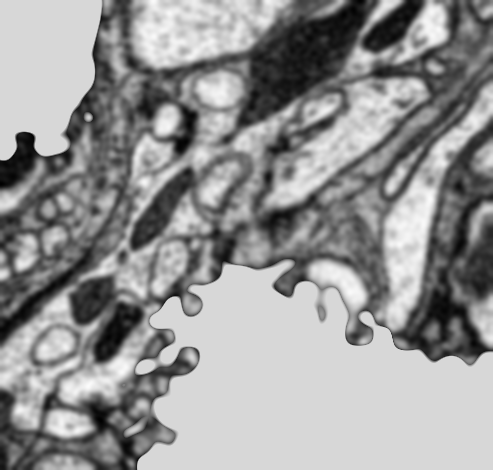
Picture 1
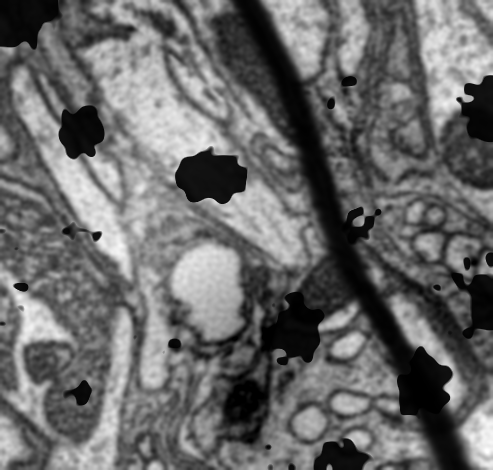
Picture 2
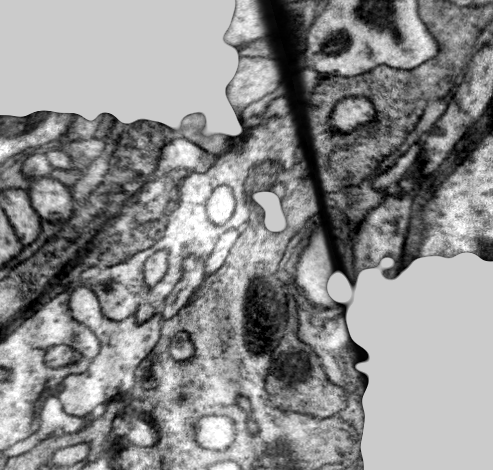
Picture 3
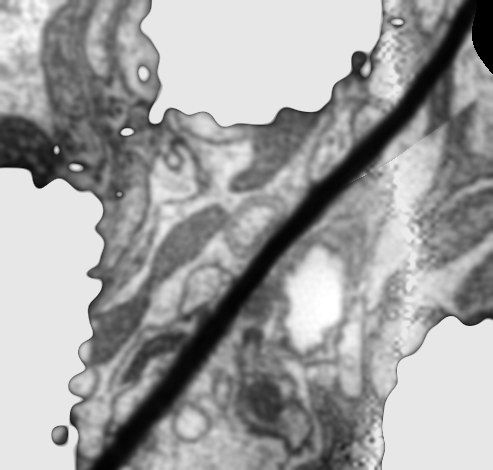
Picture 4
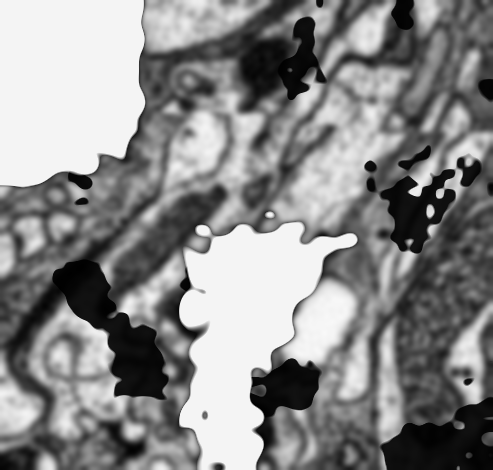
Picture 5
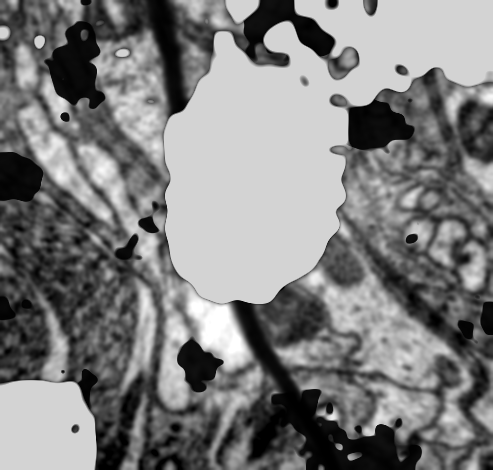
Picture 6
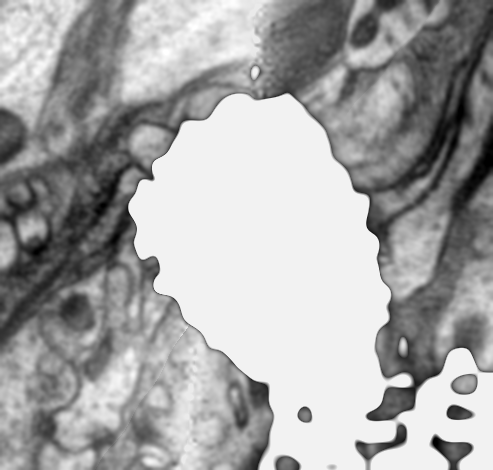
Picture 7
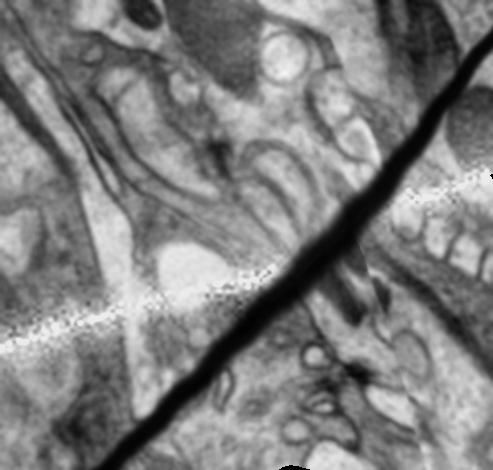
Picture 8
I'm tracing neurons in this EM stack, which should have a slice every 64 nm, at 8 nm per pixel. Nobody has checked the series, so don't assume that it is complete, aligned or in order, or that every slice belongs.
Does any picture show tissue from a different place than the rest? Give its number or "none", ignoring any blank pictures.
none

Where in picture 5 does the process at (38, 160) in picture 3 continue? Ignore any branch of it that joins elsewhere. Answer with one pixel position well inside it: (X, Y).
(56, 194)

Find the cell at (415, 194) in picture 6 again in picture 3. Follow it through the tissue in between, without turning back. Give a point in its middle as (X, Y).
(59, 159)

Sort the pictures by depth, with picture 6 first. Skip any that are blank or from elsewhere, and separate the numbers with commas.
6, 5, 2, 4, 1, 8, 7, 3

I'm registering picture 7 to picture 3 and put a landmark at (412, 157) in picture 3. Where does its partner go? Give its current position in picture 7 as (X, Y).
(445, 159)

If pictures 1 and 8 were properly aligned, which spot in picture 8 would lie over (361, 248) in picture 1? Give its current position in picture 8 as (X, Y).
(151, 232)

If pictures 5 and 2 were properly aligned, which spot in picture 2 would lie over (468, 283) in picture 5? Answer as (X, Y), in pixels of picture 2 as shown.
(38, 263)

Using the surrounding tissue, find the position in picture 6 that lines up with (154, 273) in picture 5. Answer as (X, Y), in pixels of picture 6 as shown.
(334, 282)

